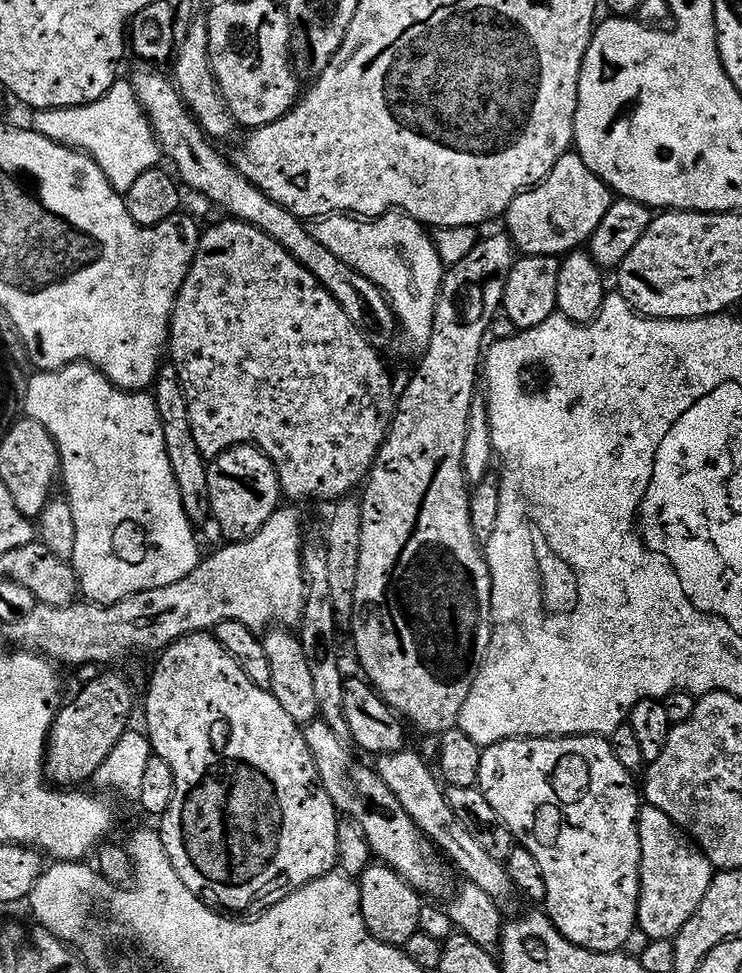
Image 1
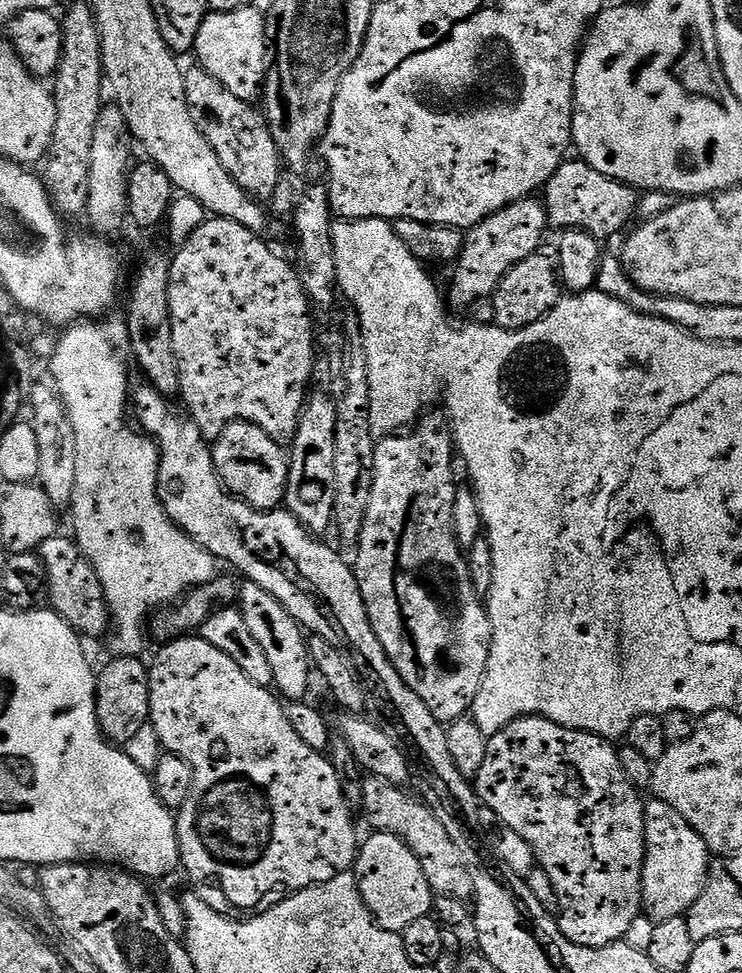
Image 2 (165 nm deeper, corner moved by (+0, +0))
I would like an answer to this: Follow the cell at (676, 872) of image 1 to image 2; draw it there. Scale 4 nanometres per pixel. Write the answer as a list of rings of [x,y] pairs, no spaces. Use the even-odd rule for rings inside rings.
[[[655,798],[649,799],[644,806],[643,911],[657,922],[666,918],[684,916],[692,909],[694,902],[698,902],[708,877],[709,867],[710,853],[706,842],[702,842],[702,838],[692,829],[690,822],[686,822],[686,818],[682,818],[682,814],[674,810],[674,806],[666,806],[666,802]]]

